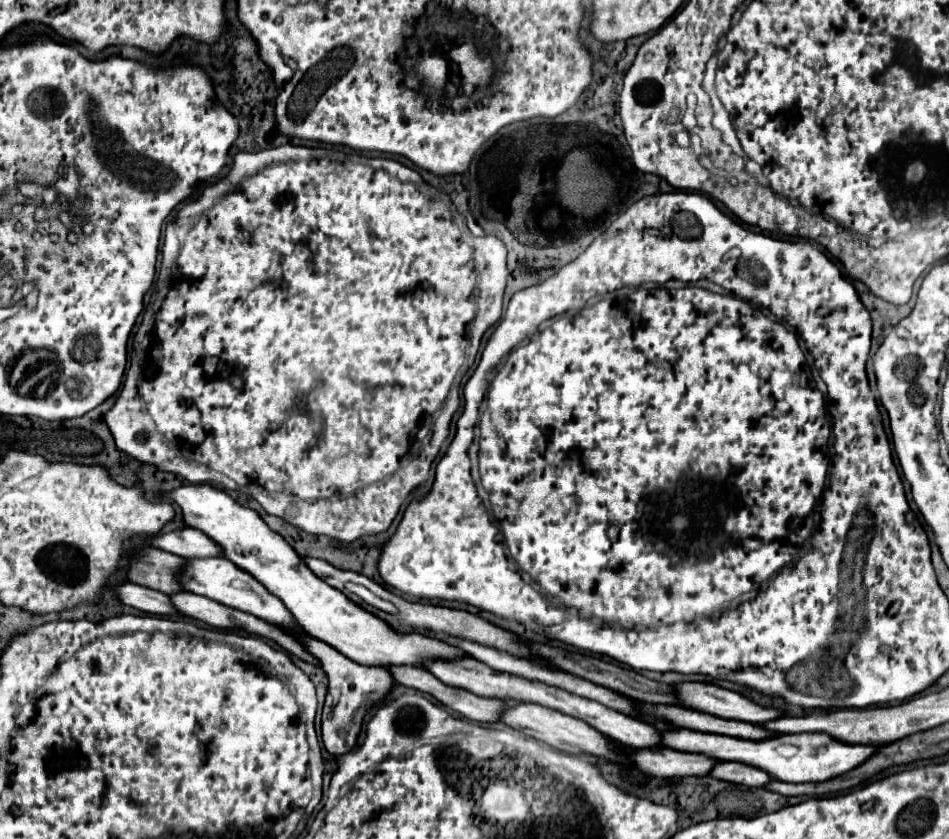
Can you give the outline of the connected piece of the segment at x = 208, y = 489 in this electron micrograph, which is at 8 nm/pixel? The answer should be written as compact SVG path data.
M187 484L169 492L169 498L179 504L183 522L189 528L201 530L205 536L209 536L221 548L227 560L251 574L271 594L275 594L307 634L325 640L347 658L365 666L421 666L425 658L451 660L463 654L459 648L425 638L421 634L395 634L385 620L363 610L343 592L313 576L313 572L305 568L299 554L281 536L277 536L277 532L271 532L255 510L237 504L223 490L217 490L209 484Z

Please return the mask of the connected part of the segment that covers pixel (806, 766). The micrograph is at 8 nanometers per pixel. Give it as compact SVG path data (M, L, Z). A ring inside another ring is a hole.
M671 730L663 732L663 746L679 750L679 752L693 752L693 754L705 754L719 760L735 760L743 764L757 766L765 770L767 774L775 776L783 782L817 782L827 780L829 776L839 776L841 772L849 772L849 768L857 768L861 760L869 760L869 752L873 748L857 748L857 744L841 744L839 740L833 740L833 736L825 736L823 732L807 732L801 736L775 736L761 742L743 740L743 738L729 738L719 734L705 734L695 730Z

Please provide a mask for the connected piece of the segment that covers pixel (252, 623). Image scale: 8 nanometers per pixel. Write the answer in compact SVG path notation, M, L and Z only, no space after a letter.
M177 592L177 594L171 594L169 598L171 598L171 602L175 604L175 608L177 608L183 616L195 618L195 620L199 620L199 622L205 622L205 624L213 626L213 628L231 628L231 630L239 628L239 630L247 630L247 632L251 632L251 634L259 634L259 636L271 638L271 640L275 640L277 644L281 644L287 652L299 656L301 660L307 660L307 662L311 662L311 664L317 664L317 660L315 660L301 644L297 644L297 640L295 640L293 636L285 634L285 632L283 632L281 628L277 628L275 624L269 624L269 622L265 622L265 620L257 620L255 616L249 616L249 614L245 614L245 612L237 612L235 608L217 604L217 602L209 600L209 598L203 598L203 596L197 596L197 594L189 594L189 592Z

